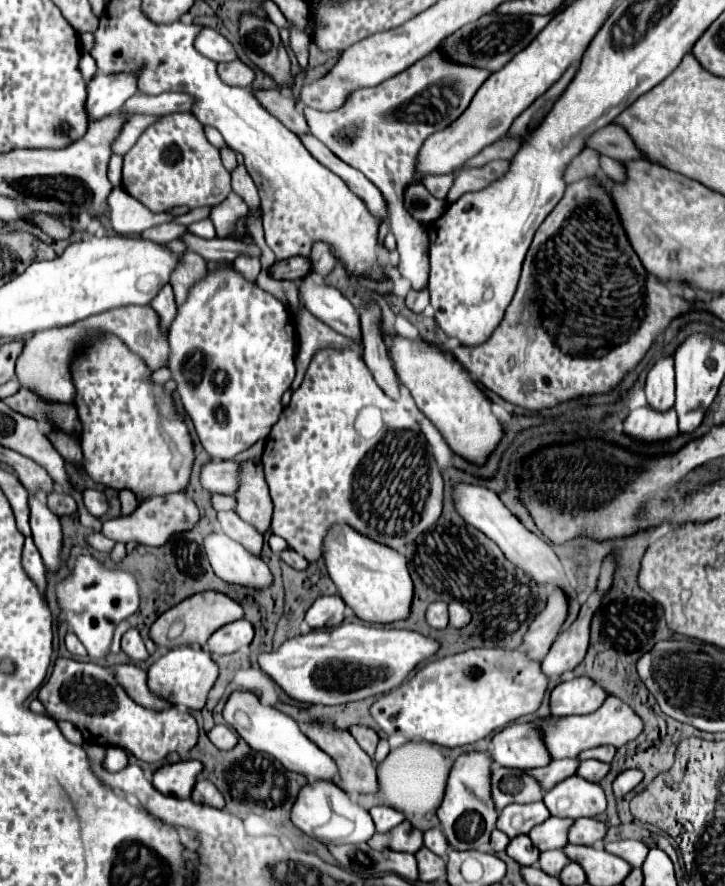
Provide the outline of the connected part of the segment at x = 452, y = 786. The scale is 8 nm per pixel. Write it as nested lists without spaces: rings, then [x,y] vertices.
[[[470,751],[460,755],[450,771],[446,795],[438,809],[438,819],[442,825],[442,831],[450,843],[450,847],[458,851],[466,849],[480,849],[482,845],[488,845],[490,833],[496,827],[498,811],[492,801],[490,793],[490,775],[492,775],[492,757],[484,751]]]

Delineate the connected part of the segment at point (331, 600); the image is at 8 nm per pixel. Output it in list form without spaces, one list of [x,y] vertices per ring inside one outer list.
[[[340,595],[320,597],[314,601],[314,605],[308,609],[304,621],[310,625],[310,629],[322,629],[322,627],[336,627],[344,621],[344,601]]]

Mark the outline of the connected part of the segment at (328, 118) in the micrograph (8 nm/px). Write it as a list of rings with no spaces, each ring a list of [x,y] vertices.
[[[436,49],[392,79],[352,91],[344,105],[334,111],[304,107],[310,133],[344,163],[362,171],[384,195],[388,203],[390,229],[396,235],[396,249],[400,253],[398,271],[412,283],[414,291],[428,287],[428,235],[420,223],[408,215],[402,197],[404,187],[414,181],[416,155],[424,139],[456,121],[490,75],[492,73],[488,73],[488,69],[452,63]]]

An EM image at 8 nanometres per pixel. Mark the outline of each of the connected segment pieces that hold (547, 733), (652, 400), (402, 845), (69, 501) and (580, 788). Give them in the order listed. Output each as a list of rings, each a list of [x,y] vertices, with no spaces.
[[[610,695],[604,701],[604,707],[590,715],[572,715],[572,717],[558,717],[556,723],[544,723],[544,741],[550,749],[552,759],[564,759],[564,757],[578,757],[580,751],[600,747],[600,745],[614,745],[622,747],[630,741],[634,741],[644,729],[642,719],[626,705],[622,699]]]
[[[674,359],[658,361],[646,379],[646,401],[656,411],[668,411],[674,405]]]
[[[402,821],[398,827],[394,827],[388,833],[376,833],[368,841],[368,845],[376,851],[382,849],[392,849],[392,851],[404,851],[404,853],[416,853],[424,843],[422,843],[422,833],[414,829],[408,821]]]
[[[50,491],[48,493],[48,507],[52,513],[56,513],[58,517],[62,515],[72,515],[76,513],[78,505],[74,501],[72,495],[66,495],[66,493],[58,493],[58,491]]]
[[[574,775],[550,789],[544,795],[544,805],[554,817],[596,817],[606,811],[606,795],[598,783]]]

